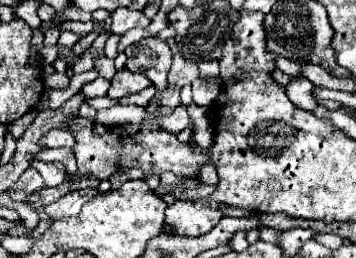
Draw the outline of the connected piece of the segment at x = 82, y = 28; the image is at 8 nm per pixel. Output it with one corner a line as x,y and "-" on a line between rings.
94,21
88,22
64,22
60,26
61,30
71,30
73,33
78,33
78,35
88,35
90,31
94,29

